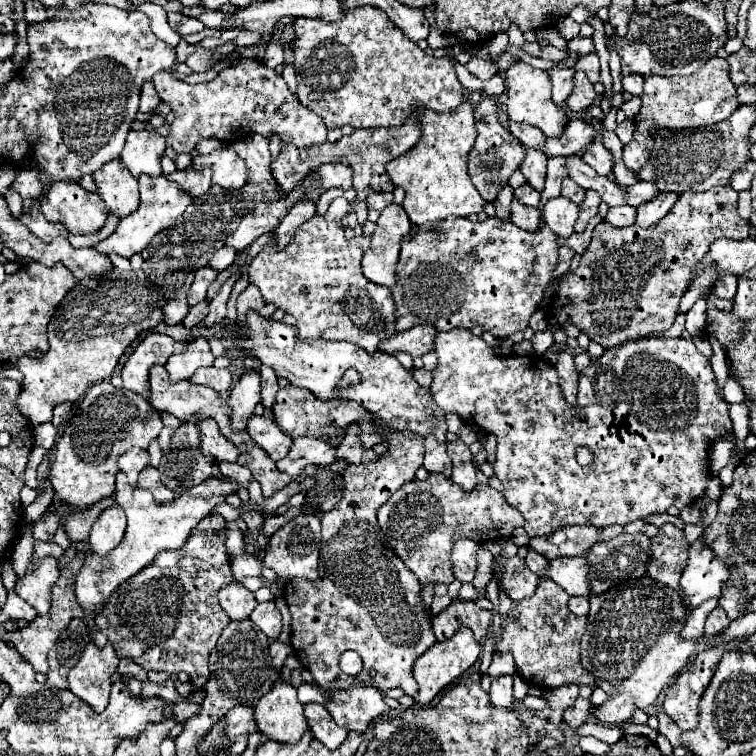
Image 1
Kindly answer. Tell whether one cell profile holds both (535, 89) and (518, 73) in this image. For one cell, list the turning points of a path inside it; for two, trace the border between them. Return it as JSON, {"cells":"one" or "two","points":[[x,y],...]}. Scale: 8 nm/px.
{"cells":"one","points":[[529,78]]}

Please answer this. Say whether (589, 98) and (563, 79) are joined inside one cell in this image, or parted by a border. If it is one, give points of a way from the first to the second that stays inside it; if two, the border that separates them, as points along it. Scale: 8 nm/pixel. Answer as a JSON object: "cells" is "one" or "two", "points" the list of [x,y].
{"cells":"two","points":[[565,106],[567,98],[571,95],[571,92],[573,92],[574,90],[576,71]]}

